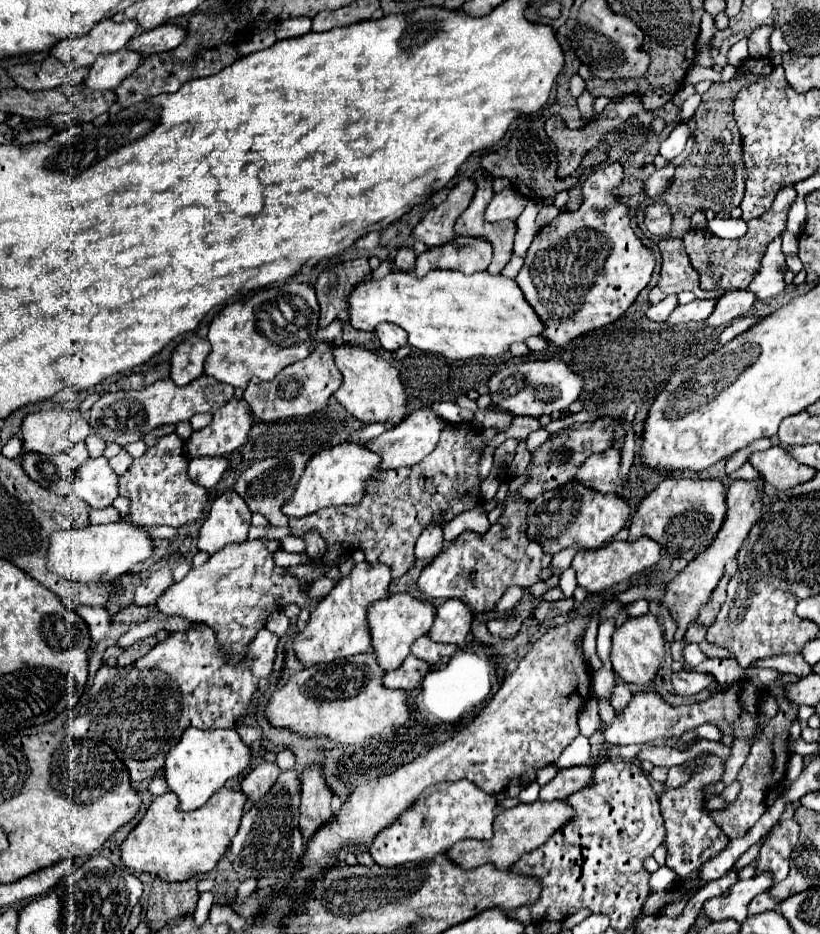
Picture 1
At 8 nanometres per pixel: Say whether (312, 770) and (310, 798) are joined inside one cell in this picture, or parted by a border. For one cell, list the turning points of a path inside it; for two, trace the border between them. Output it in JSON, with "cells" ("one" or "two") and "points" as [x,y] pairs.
{"cells":"one","points":[[312,784]]}

